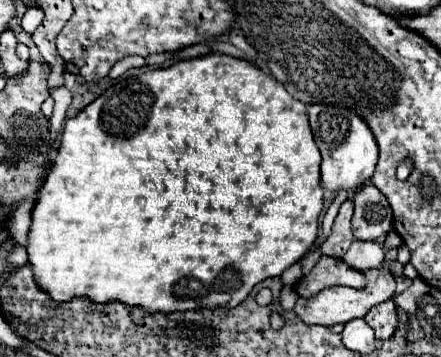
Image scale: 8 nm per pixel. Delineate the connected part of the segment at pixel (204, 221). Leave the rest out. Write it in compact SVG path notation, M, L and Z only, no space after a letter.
M216 52L192 60L180 60L168 68L146 70L110 86L74 118L66 120L62 146L58 148L52 168L40 188L32 210L26 248L36 284L58 302L66 302L74 296L88 296L94 302L120 300L130 306L144 306L150 312L238 306L258 282L280 276L288 266L298 262L318 238L318 216L324 196L320 186L320 150L308 126L306 112L298 112L296 108L300 106L296 106L284 86L280 86L280 82L276 82L276 78L266 70L248 60Z

